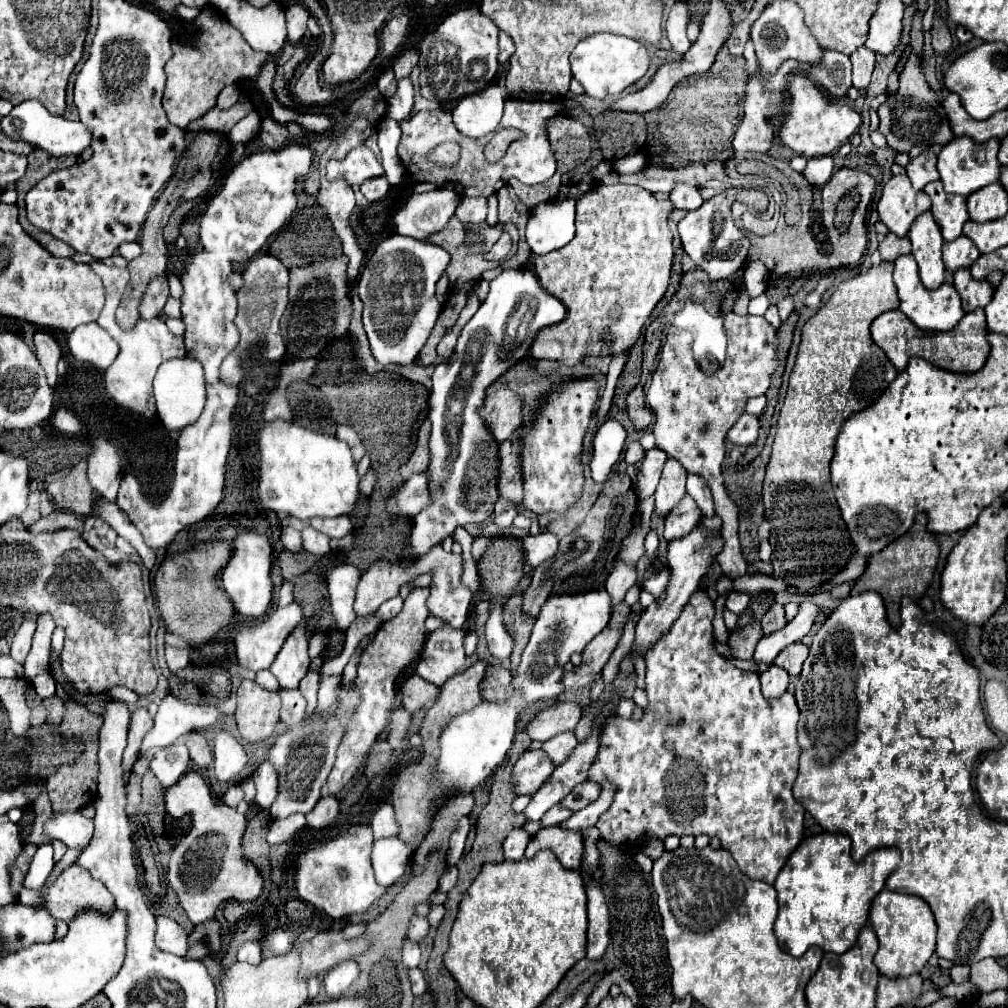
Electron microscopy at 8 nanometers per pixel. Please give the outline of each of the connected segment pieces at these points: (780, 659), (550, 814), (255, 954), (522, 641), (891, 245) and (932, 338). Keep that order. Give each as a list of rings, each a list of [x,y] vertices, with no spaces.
[[[794,643],[790,647],[786,647],[776,659],[774,665],[786,669],[792,677],[798,677],[802,671],[802,663],[808,657],[808,647],[804,643]]]
[[[560,803],[558,805],[554,805],[552,809],[548,809],[546,813],[544,813],[544,817],[542,817],[542,823],[544,823],[544,827],[552,827],[552,825],[560,825],[562,821],[566,821],[566,819],[570,819],[574,813],[570,811],[570,809],[564,809]]]
[[[250,941],[250,943],[244,943],[238,951],[238,961],[246,961],[246,963],[252,963],[252,965],[258,965],[262,961],[262,947],[258,941]]]
[[[512,595],[506,603],[502,603],[502,613],[504,613],[504,627],[514,639],[514,649],[512,649],[512,671],[518,669],[522,651],[530,639],[530,631],[534,625],[534,619],[526,617],[522,613],[522,595]]]
[[[888,233],[886,239],[880,243],[878,251],[880,251],[884,261],[896,261],[896,257],[910,253],[910,241],[906,237],[900,239],[894,233]]]
[[[900,309],[886,311],[878,315],[872,323],[874,343],[888,355],[888,359],[894,363],[898,371],[904,371],[908,365],[908,359],[914,355],[920,355],[928,359],[932,365],[946,371],[956,371],[956,373],[978,371],[986,363],[986,357],[990,351],[986,335],[988,335],[988,329],[986,329],[986,319],[984,319],[984,309],[974,309],[966,313],[962,321],[956,325],[956,329],[952,329],[950,333],[922,331]]]

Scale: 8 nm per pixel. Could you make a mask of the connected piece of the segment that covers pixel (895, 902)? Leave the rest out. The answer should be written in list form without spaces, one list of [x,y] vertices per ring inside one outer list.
[[[882,889],[870,907],[870,923],[878,935],[880,949],[876,953],[876,967],[886,977],[908,977],[920,973],[934,953],[936,921],[926,901],[916,895],[904,895]]]

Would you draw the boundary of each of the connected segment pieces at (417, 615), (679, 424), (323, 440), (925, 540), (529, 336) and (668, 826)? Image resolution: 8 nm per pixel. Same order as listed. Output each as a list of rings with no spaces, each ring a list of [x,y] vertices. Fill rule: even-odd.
[[[414,587],[410,591],[410,595],[406,597],[402,611],[396,617],[392,617],[380,625],[372,645],[364,651],[362,661],[358,665],[358,677],[356,677],[358,685],[362,685],[362,705],[358,707],[358,713],[354,713],[354,721],[350,723],[350,729],[346,731],[346,735],[338,747],[334,767],[328,775],[326,785],[322,787],[322,797],[338,795],[352,781],[358,767],[366,761],[368,751],[374,745],[374,741],[390,725],[390,711],[396,707],[396,701],[398,701],[398,689],[396,689],[398,677],[414,661],[420,659],[420,653],[424,649],[424,641],[426,641],[424,621],[430,615],[430,611],[426,607],[428,595],[430,595],[430,587]]]
[[[728,313],[724,315],[724,329],[728,335],[726,361],[718,371],[706,375],[692,357],[692,335],[686,335],[686,331],[670,325],[666,329],[666,343],[660,351],[660,365],[652,375],[646,399],[656,417],[652,433],[656,435],[658,449],[666,451],[670,457],[676,457],[688,473],[706,479],[714,497],[716,515],[724,521],[724,551],[716,559],[724,575],[736,579],[746,573],[746,561],[742,559],[738,541],[738,507],[730,499],[722,479],[726,433],[744,413],[746,401],[768,391],[772,375],[778,367],[778,339],[774,327],[764,317],[754,315],[740,317],[736,313]]]
[[[276,419],[266,423],[260,445],[260,501],[264,509],[290,513],[296,519],[350,515],[358,497],[358,471],[350,447],[334,435],[314,433],[300,425]]]
[[[924,515],[924,525],[914,525],[906,535],[902,535],[898,541],[892,541],[886,549],[870,557],[870,563],[864,571],[864,575],[856,581],[852,595],[864,593],[864,591],[876,591],[882,593],[886,601],[886,611],[888,611],[888,621],[894,625],[894,629],[900,627],[900,603],[902,597],[922,597],[926,589],[930,587],[936,563],[938,563],[938,553],[940,547],[932,533],[926,529],[926,515]]]
[[[506,269],[502,271],[492,283],[486,301],[480,305],[476,315],[466,323],[466,327],[460,333],[456,351],[450,359],[436,365],[434,369],[434,385],[430,389],[430,421],[432,421],[432,435],[430,435],[430,465],[428,465],[428,487],[432,495],[432,503],[426,505],[414,519],[412,519],[412,531],[406,539],[404,557],[400,561],[402,567],[414,565],[424,553],[428,553],[432,547],[440,545],[446,537],[452,537],[458,527],[464,527],[468,523],[484,523],[492,513],[494,505],[498,501],[498,443],[492,437],[488,423],[480,417],[480,409],[486,399],[486,389],[496,383],[510,367],[514,367],[518,361],[522,361],[536,337],[536,333],[546,327],[562,321],[566,317],[564,305],[546,293],[540,287],[540,281],[536,275],[526,275],[520,269]],[[472,345],[478,345],[478,353],[470,353]]]
[[[696,591],[684,611],[680,613],[678,621],[672,625],[670,633],[654,645],[654,651],[646,653],[646,685],[648,685],[648,699],[650,707],[644,711],[642,721],[632,721],[632,719],[614,719],[610,721],[600,737],[600,749],[594,765],[590,767],[590,781],[602,783],[602,781],[614,781],[616,785],[616,797],[612,803],[612,809],[608,809],[600,819],[598,819],[598,829],[604,841],[612,845],[622,845],[622,843],[634,843],[634,845],[644,845],[648,839],[666,839],[670,835],[684,837],[684,835],[708,835],[720,837],[722,849],[730,851],[734,861],[738,863],[740,871],[748,875],[750,879],[760,879],[766,883],[774,883],[780,869],[784,867],[786,859],[790,853],[798,847],[798,843],[804,838],[804,816],[805,808],[792,797],[792,785],[796,781],[796,771],[798,771],[798,757],[800,757],[800,747],[796,741],[796,723],[798,723],[798,707],[796,699],[792,693],[784,693],[780,699],[764,699],[760,691],[760,679],[752,671],[742,671],[734,667],[726,657],[718,655],[714,651],[714,601],[708,597],[706,591]]]

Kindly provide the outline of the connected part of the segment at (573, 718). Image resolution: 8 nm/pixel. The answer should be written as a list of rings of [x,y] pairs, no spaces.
[[[558,701],[556,705],[540,711],[526,727],[528,735],[534,741],[548,741],[550,737],[564,733],[564,731],[574,731],[578,721],[582,717],[582,709],[576,703],[566,703]]]

